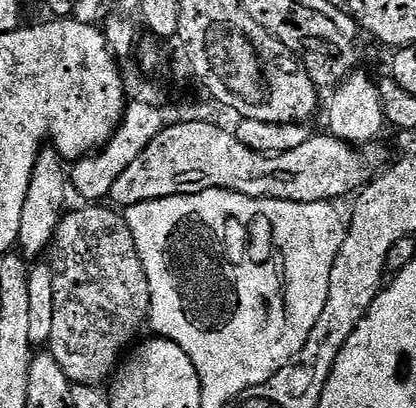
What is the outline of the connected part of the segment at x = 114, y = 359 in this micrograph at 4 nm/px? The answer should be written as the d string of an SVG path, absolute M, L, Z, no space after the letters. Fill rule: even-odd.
M84 204L84 209L75 209L58 222L53 234L53 249L59 252L59 258L56 259L55 269L51 273L52 303L49 324L51 323L51 353L55 356L54 364L61 367L68 382L96 387L106 386L110 382L128 348L127 341L136 340L134 337L138 335L139 328L149 321L151 312L149 279L145 275L143 260L139 258L131 228L127 226L127 218L114 208L106 209L105 205Z

